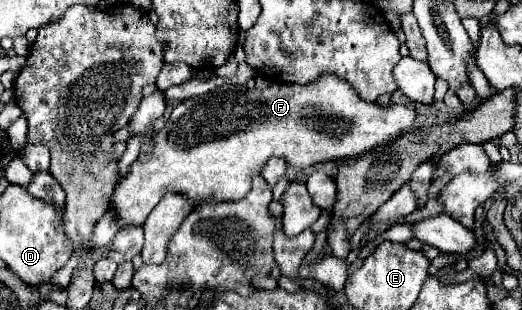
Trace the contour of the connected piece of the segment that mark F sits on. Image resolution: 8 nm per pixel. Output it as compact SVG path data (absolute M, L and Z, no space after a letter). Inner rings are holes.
M322 73L308 85L274 83L262 91L246 87L212 91L186 99L172 109L166 127L156 131L152 137L152 153L140 155L130 165L126 177L116 183L110 197L110 209L116 213L118 227L132 227L144 225L150 211L168 191L184 195L188 201L192 201L192 205L212 201L238 201L250 191L252 177L262 173L262 167L270 157L282 157L286 163L298 169L322 161L350 159L374 149L376 145L404 135L412 127L414 119L416 111L410 105L382 107L378 103L364 103L352 85L348 85L344 79L336 79L332 73Z

